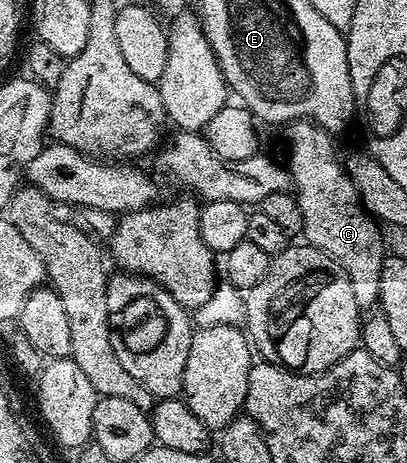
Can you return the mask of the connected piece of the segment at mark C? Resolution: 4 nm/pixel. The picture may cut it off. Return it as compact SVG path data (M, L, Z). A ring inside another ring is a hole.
M297 119L291 121L284 128L284 139L288 153L284 157L288 169L289 182L299 205L303 219L303 238L312 247L320 248L332 259L342 264L350 277L353 286L354 301L362 311L370 311L380 300L381 271L386 258L384 239L380 230L381 226L366 211L359 201L356 186L350 181L348 174L343 169L343 164L334 153L331 134L323 127L318 126L310 119Z

